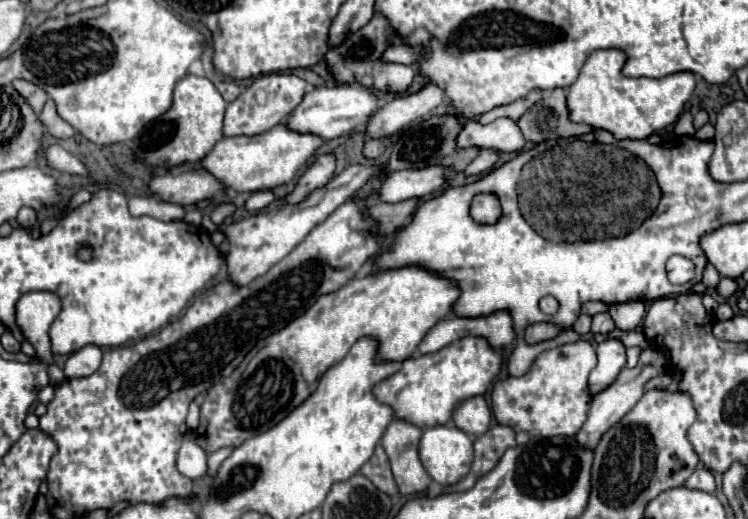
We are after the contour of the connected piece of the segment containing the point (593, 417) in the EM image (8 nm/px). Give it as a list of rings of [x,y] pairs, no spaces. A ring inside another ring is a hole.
[[[654,346],[644,348],[642,354],[640,354],[638,364],[636,364],[634,368],[624,368],[624,370],[620,372],[618,380],[616,380],[610,388],[606,388],[606,392],[600,392],[600,394],[592,400],[590,412],[588,412],[588,420],[586,420],[586,424],[582,426],[582,430],[576,434],[578,444],[582,444],[584,448],[596,448],[596,444],[600,442],[600,438],[604,436],[604,432],[606,432],[608,428],[612,428],[614,424],[618,424],[618,420],[620,420],[624,414],[628,414],[628,412],[638,404],[638,400],[640,400],[642,394],[644,394],[644,386],[646,386],[652,378],[664,374],[666,370],[668,370],[666,352],[664,352],[662,348],[654,348]]]

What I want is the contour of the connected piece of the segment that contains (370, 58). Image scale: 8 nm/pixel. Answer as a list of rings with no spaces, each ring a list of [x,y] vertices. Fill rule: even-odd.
[[[376,12],[374,18],[364,28],[350,34],[342,44],[328,48],[324,56],[328,72],[338,84],[360,84],[360,86],[380,90],[380,92],[404,92],[410,86],[416,70],[404,64],[382,62],[382,54],[390,46],[392,34],[394,34],[394,28],[390,26],[388,18]]]

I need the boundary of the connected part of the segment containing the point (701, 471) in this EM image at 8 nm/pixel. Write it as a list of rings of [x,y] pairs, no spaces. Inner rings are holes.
[[[696,468],[694,474],[686,480],[684,484],[686,488],[696,488],[696,490],[704,490],[704,492],[714,492],[716,484],[714,484],[714,474],[708,468]]]

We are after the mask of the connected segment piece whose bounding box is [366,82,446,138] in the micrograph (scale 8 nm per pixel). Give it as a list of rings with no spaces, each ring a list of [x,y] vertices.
[[[426,84],[414,94],[402,94],[402,98],[394,98],[386,102],[368,122],[368,136],[392,136],[400,132],[410,122],[426,116],[434,108],[438,108],[446,100],[444,90],[436,84]]]

